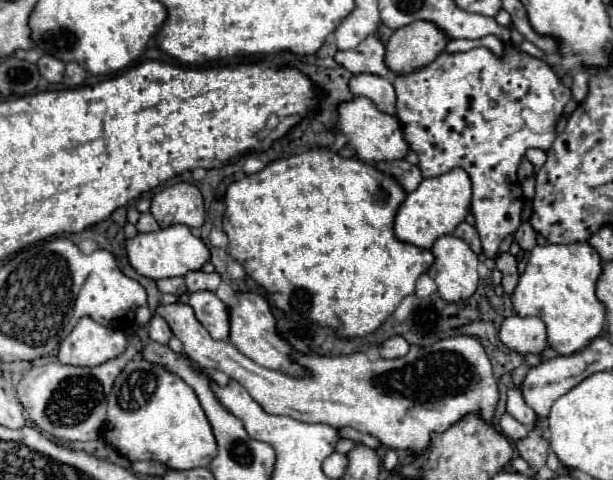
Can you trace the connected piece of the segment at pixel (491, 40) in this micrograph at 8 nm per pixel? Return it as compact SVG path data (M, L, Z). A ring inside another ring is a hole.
M488 35L481 39L471 40L471 49L475 47L486 47L497 56L503 54L503 43L494 35Z

